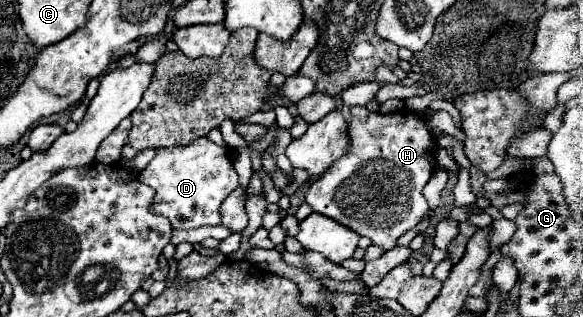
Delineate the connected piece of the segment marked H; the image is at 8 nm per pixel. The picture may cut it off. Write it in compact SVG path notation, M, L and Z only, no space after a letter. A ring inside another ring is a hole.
M401 111L393 115L381 115L381 113L369 113L365 119L351 117L349 119L349 137L351 147L345 157L341 157L329 171L325 171L319 179L315 179L309 185L309 191L305 195L305 203L309 207L345 227L351 231L365 235L373 241L373 245L379 245L383 249L393 249L395 241L419 225L423 217L429 215L429 203L421 195L421 189L427 185L427 181L433 175L433 159L435 159L435 137L425 127L425 123L417 117L413 111ZM359 185L369 185L367 191L359 197Z

